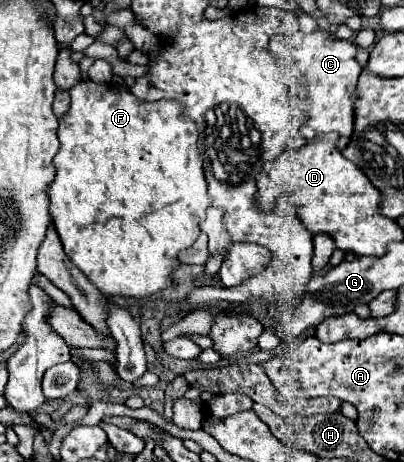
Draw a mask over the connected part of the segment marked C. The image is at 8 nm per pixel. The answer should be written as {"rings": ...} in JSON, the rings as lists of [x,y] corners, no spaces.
{"rings":[[[317,29],[311,35],[277,35],[269,43],[269,49],[279,65],[281,81],[289,89],[289,107],[305,113],[305,121],[297,133],[301,128],[301,135],[307,141],[313,141],[321,133],[337,131],[341,135],[339,151],[343,151],[353,135],[357,79],[361,73],[361,65],[355,61],[357,45],[351,41],[331,39],[327,37],[327,31]]]}

